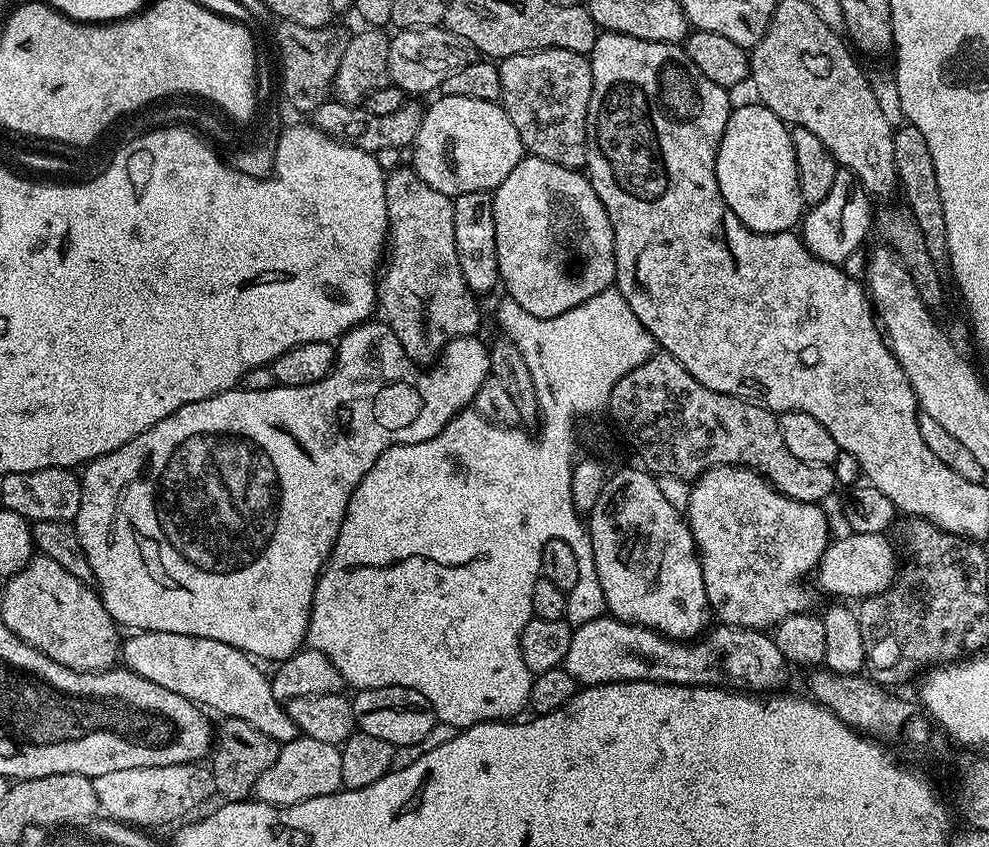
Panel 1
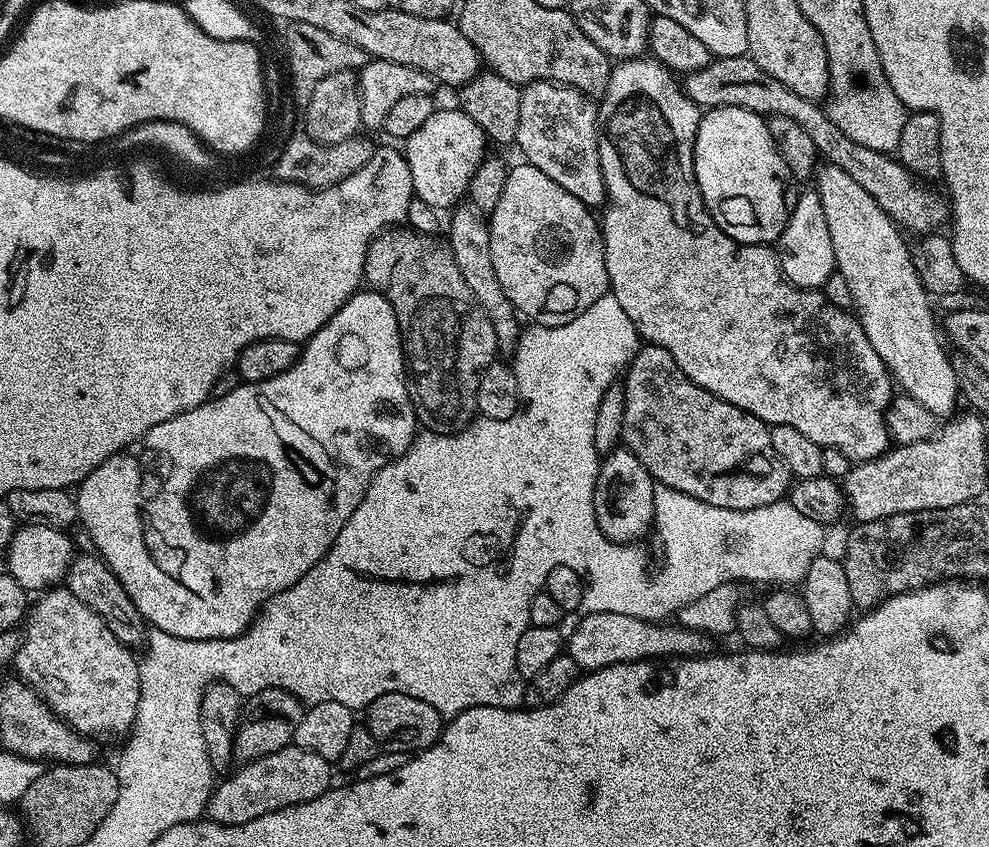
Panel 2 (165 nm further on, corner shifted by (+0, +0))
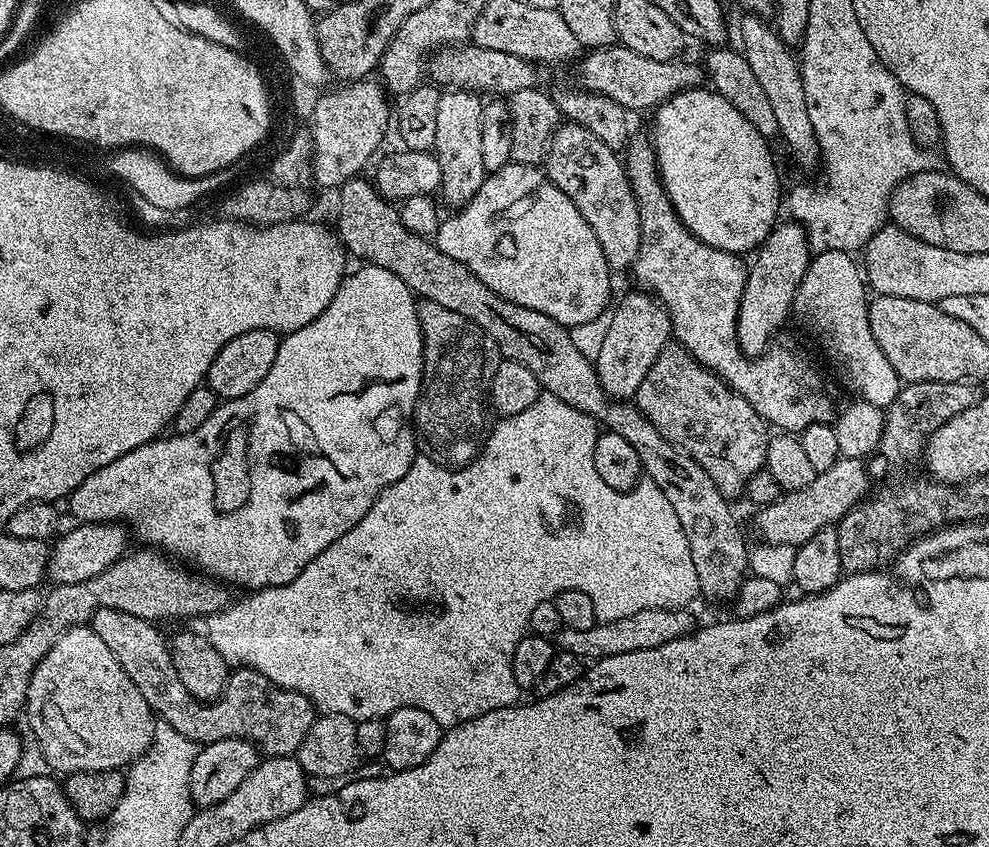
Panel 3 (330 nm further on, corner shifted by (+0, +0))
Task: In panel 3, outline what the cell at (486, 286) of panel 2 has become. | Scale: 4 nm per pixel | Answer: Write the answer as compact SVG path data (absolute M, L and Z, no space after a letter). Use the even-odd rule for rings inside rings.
M444 90L441 91L438 102L438 138L434 155L440 166L439 191L444 192L444 200L452 207L459 210L468 204L478 190L482 190L482 182L485 178L485 170L482 166L482 110L484 100L477 93L467 90Z

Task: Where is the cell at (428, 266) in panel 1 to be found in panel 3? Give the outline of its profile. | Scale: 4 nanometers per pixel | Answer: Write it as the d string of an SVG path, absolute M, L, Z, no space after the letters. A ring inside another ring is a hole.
M424 300L418 307L418 318L424 335L424 383L414 413L419 451L434 463L450 468L471 464L484 447L486 439L484 408L486 412L488 384L492 380L494 370L500 365L502 359L500 351L496 343L479 326L470 322L470 318L462 314L454 314L454 310L446 310L446 306L438 306L438 302Z

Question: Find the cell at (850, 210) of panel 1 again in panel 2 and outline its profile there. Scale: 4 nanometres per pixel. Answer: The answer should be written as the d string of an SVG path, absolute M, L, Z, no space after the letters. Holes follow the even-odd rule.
M814 190L795 197L792 213L778 241L780 269L785 280L795 288L823 289L824 283L836 272L834 242L830 242L830 226L826 226L826 210L822 198Z

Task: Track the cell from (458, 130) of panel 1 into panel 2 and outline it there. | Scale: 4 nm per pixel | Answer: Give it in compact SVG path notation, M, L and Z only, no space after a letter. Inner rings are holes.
M455 107L434 110L421 128L403 141L402 151L410 166L412 190L417 201L428 208L451 209L465 199L474 170L486 158L484 131L466 113Z

